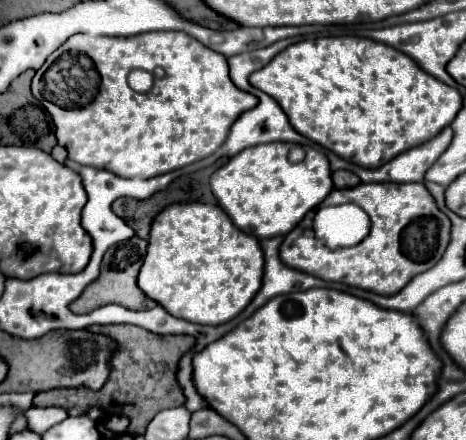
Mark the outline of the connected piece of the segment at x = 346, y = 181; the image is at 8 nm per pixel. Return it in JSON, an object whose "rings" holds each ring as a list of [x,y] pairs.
{"rings":[[[336,170],[332,174],[332,180],[334,180],[336,188],[352,188],[352,186],[360,184],[358,176],[354,172],[348,172],[348,170]]]}

